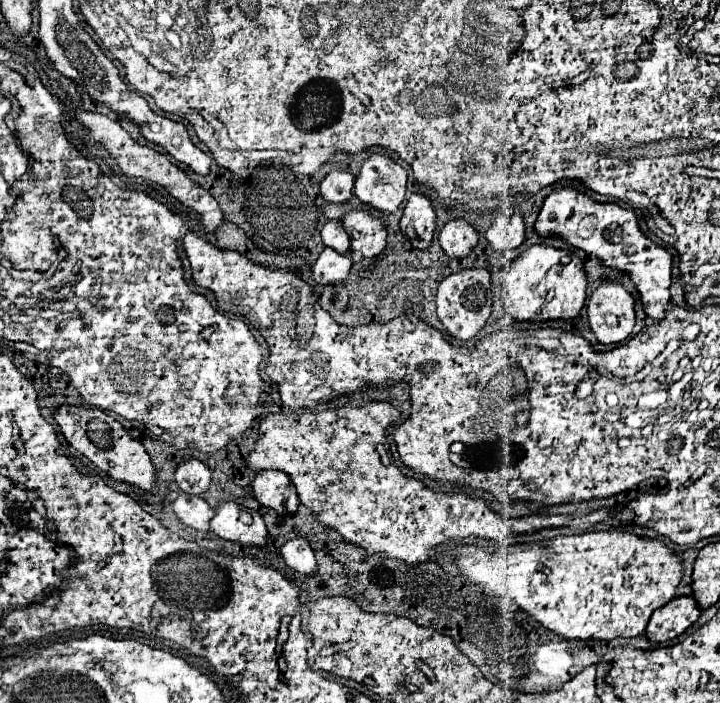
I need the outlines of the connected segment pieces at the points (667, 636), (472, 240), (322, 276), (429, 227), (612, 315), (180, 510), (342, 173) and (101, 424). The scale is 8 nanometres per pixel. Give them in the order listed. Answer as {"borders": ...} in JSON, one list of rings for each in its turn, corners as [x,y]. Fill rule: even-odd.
{"borders":[[[[691,596],[673,598],[667,606],[653,612],[645,636],[657,644],[673,640],[683,634],[699,618],[699,614],[699,606]]],[[[451,220],[439,234],[443,252],[449,258],[465,258],[477,246],[477,232],[465,220]]],[[[325,248],[321,252],[321,256],[317,258],[317,262],[313,264],[311,278],[323,286],[343,282],[343,278],[347,278],[347,274],[349,274],[351,264],[353,264],[351,254],[339,254],[331,248]]],[[[411,194],[403,216],[401,216],[401,232],[403,236],[419,250],[431,246],[435,234],[435,212],[431,200],[423,194]]],[[[619,282],[599,286],[587,304],[589,326],[601,344],[619,344],[635,326],[633,296]]],[[[181,494],[175,502],[173,502],[173,510],[177,514],[177,518],[199,530],[199,532],[211,532],[209,528],[209,520],[215,516],[213,508],[201,498],[201,496],[187,496],[187,494]]],[[[331,170],[321,182],[321,196],[331,204],[345,204],[353,196],[353,174],[347,170]]],[[[61,406],[55,414],[55,420],[65,440],[113,480],[127,482],[143,492],[149,492],[157,482],[157,470],[149,454],[145,452],[143,444],[137,438],[133,438],[115,418],[111,418],[103,410],[83,408],[83,406]]]]}

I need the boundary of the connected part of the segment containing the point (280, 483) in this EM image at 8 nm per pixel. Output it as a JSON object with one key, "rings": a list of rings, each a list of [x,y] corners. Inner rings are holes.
{"rings":[[[267,470],[263,474],[257,474],[251,486],[253,486],[253,496],[259,504],[273,508],[281,516],[291,516],[297,512],[299,498],[295,494],[295,486],[285,474]]]}

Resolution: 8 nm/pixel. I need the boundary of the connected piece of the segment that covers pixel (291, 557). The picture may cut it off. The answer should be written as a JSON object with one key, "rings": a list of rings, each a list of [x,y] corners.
{"rings":[[[293,538],[293,540],[285,542],[285,546],[281,548],[281,556],[289,568],[297,570],[303,576],[317,574],[317,562],[315,562],[313,550],[309,548],[305,538]]]}

